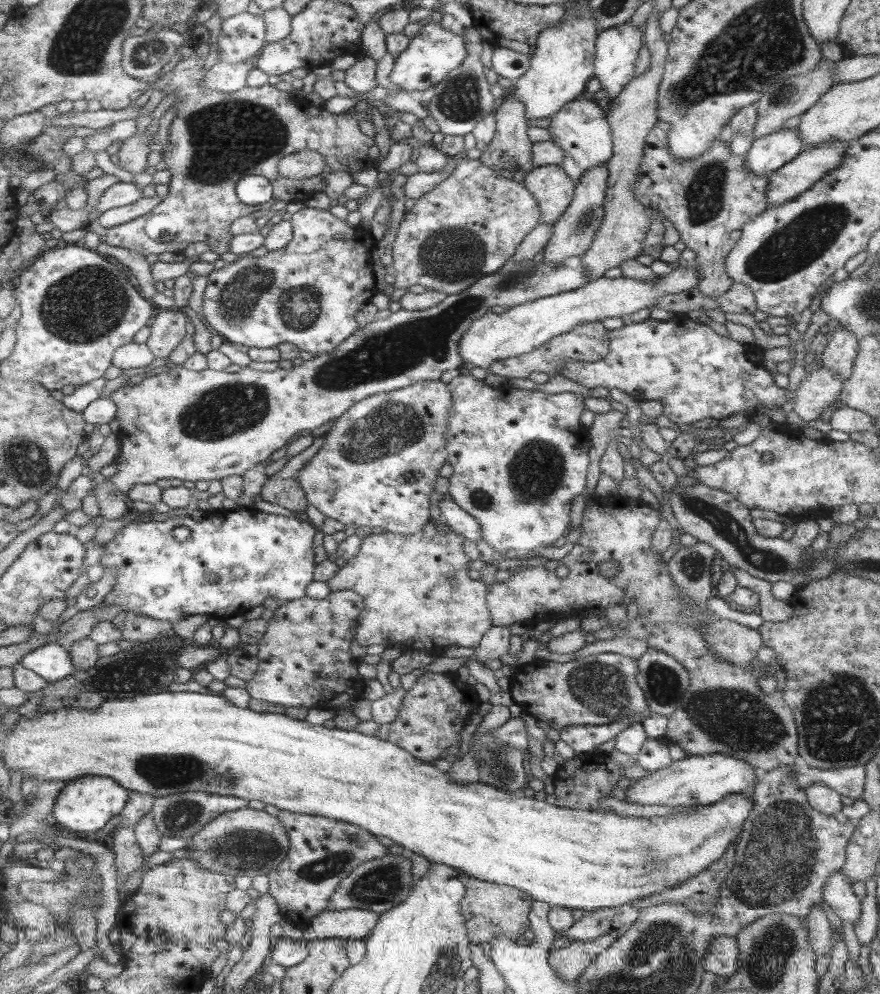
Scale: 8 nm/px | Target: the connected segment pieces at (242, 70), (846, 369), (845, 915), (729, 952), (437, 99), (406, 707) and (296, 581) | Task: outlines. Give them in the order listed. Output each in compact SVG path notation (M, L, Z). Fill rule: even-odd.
M253 59L235 65L218 62L205 76L205 87L209 91L237 94L247 87L247 74L256 68L256 63Z
M839 326L820 355L821 367L835 371L844 382L851 376L852 364L857 351L856 338L844 326Z
M841 869L829 876L823 888L823 898L841 922L854 925L859 918L860 900L853 895L848 878Z
M713 937L704 958L704 970L715 976L733 976L737 972L737 947L734 937Z
M469 50L468 58L462 66L449 74L444 82L434 87L434 96L429 102L429 111L431 116L440 127L440 132L449 136L468 136L474 131L477 123L483 120L495 106L495 96L491 94L491 84L487 79L487 68L481 64L480 54L475 54Z
M428 671L416 679L413 687L407 691L400 708L399 716L395 722L381 725L377 737L397 743L397 746L408 750L415 758L424 763L432 763L433 760L442 758L441 754L451 748L457 742L461 742L461 732L469 722L473 706L480 703L475 690L459 681L456 674L435 673Z
M252 507L237 508L236 510L222 509L221 511L211 512L207 514L200 523L195 522L191 516L183 515L172 517L164 522L131 522L119 532L119 535L117 535L111 543L107 543L105 546L105 555L103 555L103 559L101 559L102 566L115 572L116 583L112 587L113 589L105 596L103 603L107 605L126 605L125 610L130 613L141 613L153 618L168 620L167 622L179 622L179 619L184 619L189 615L204 614L220 620L231 616L241 616L243 612L247 612L247 610L251 610L251 608L255 608L255 606L261 606L269 596L278 598L282 602L299 600L306 596L307 588L309 588L309 584L313 582L315 577L315 558L317 558L317 554L315 554L315 548L313 548L313 538L315 538L317 531L317 528L306 519L297 520L297 518L289 518L289 516L267 514L267 512L260 512ZM181 526L191 529L191 533L193 533L187 542L179 542L179 540L173 536L173 531ZM237 566L243 567L243 569L247 571L245 577L237 578L233 576L233 569ZM208 574L214 574L218 577L218 580L211 583L211 581L207 579Z

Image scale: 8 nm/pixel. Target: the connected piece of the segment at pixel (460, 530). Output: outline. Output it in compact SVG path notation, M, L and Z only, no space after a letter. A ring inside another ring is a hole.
M450 495L437 502L441 511L441 517L449 525L453 531L459 535L463 535L471 542L482 539L483 531L481 531L481 523L471 514L467 513L463 508L456 504Z

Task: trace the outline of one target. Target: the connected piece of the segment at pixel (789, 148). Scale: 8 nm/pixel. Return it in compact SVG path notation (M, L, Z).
M779 129L753 140L744 155L748 171L765 176L793 161L803 152L800 136L794 129Z

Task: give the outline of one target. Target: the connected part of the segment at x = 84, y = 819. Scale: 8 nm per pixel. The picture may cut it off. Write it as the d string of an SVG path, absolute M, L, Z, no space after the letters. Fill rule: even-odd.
M89 775L87 778L72 780L68 784L54 803L53 820L61 831L71 835L79 832L83 837L105 828L111 818L124 812L130 799L131 791L113 778Z

